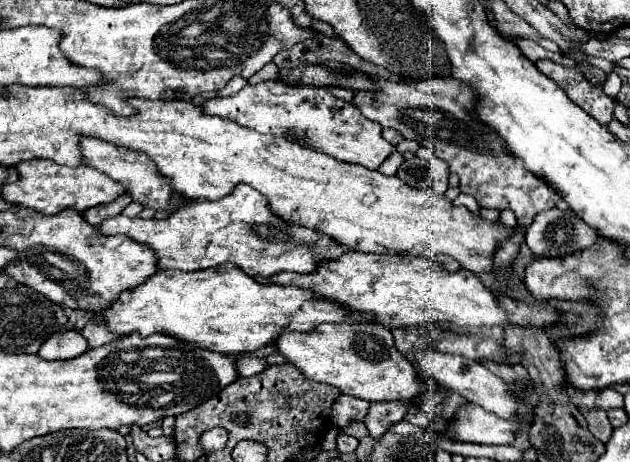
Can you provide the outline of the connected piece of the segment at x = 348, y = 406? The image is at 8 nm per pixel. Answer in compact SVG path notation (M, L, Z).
M341 394L335 404L333 404L333 414L331 414L331 420L335 426L343 428L351 422L363 422L365 414L369 412L369 402L365 400L351 400L349 396Z

